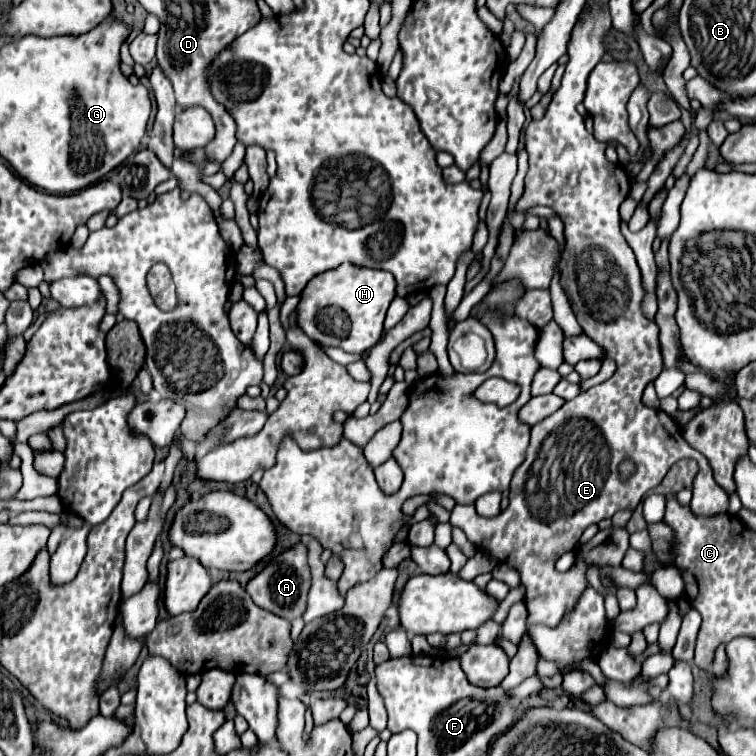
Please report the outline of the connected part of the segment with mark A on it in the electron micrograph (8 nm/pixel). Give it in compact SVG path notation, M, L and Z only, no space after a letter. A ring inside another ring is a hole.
M296 544L292 550L276 556L264 572L260 572L256 578L252 578L246 586L246 592L250 594L250 598L254 600L256 606L266 608L268 612L272 612L280 618L294 620L306 612L308 592L310 592L310 584L312 584L310 580L312 580L312 574L310 574L310 566L308 566L308 550L304 544Z

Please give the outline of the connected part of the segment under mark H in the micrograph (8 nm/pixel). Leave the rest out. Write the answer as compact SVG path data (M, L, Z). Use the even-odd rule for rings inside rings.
M352 262L318 274L302 290L300 304L296 308L296 326L312 338L320 348L334 346L350 354L364 354L384 334L384 316L390 302L396 298L396 280L390 272L356 266ZM342 316L350 320L348 336L340 336Z

